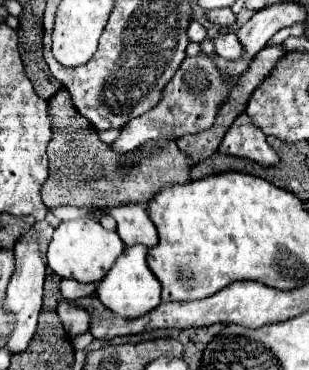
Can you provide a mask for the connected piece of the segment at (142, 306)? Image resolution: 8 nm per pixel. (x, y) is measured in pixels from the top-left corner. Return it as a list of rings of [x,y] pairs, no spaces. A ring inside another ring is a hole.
[[[142,245],[126,247],[124,253],[114,261],[108,275],[98,283],[96,293],[98,293],[100,301],[120,317],[136,319],[136,317],[150,313],[152,309],[156,309],[162,303],[162,299],[160,299],[162,285],[150,271],[150,267],[146,263],[146,253],[148,253],[148,247],[142,247]]]

